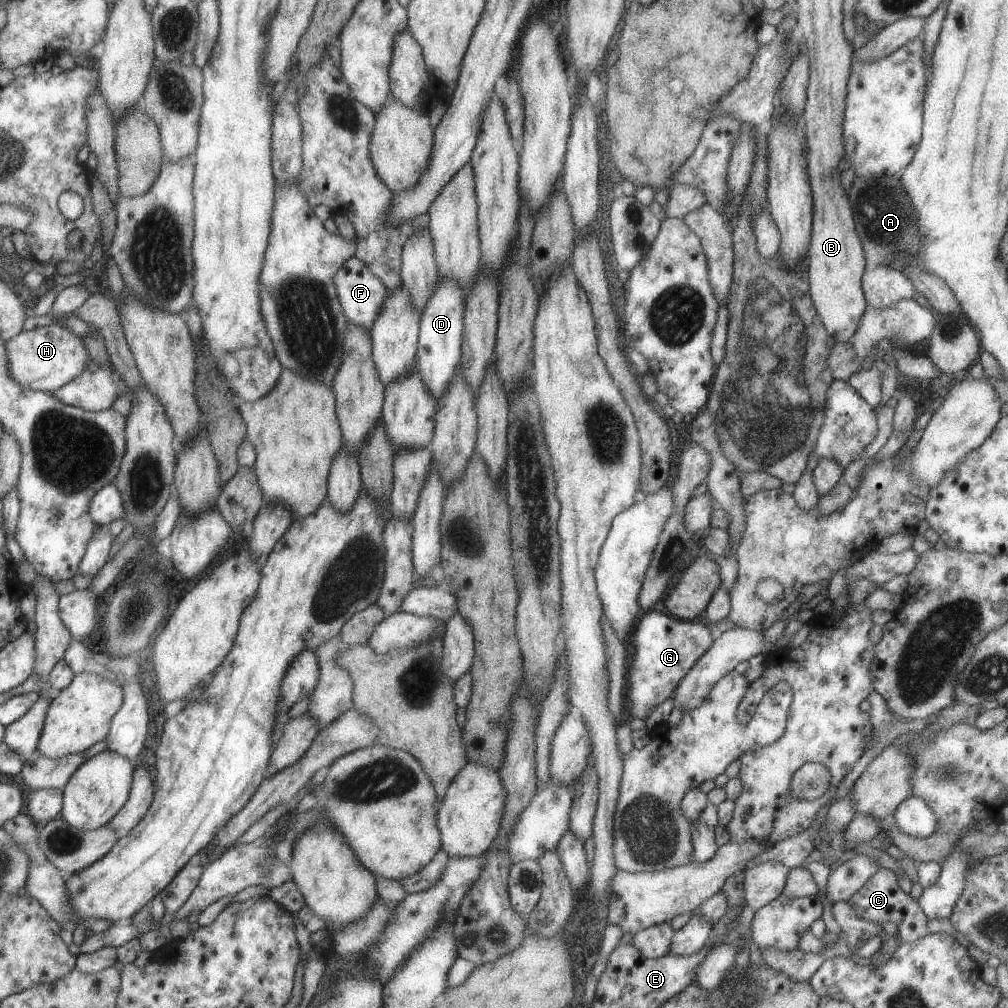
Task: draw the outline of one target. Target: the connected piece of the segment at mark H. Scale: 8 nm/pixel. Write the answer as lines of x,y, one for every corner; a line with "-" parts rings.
55,322
30,331
21,331
4,343
9,376
21,388
34,391
52,393
56,388
61,388
61,385
80,374
91,359
81,337
73,336
73,332

